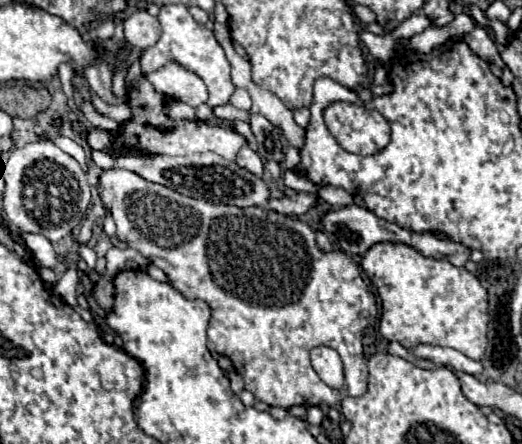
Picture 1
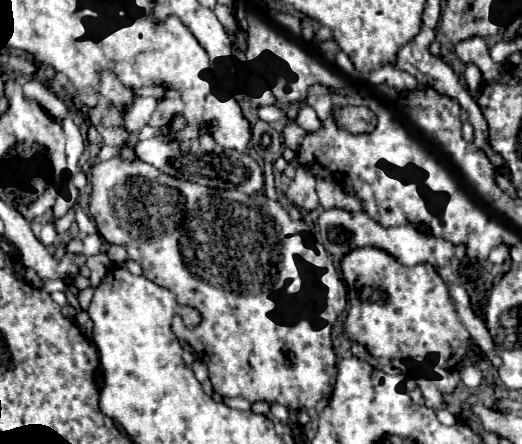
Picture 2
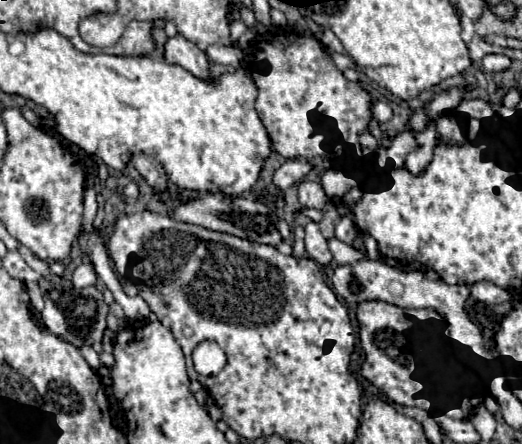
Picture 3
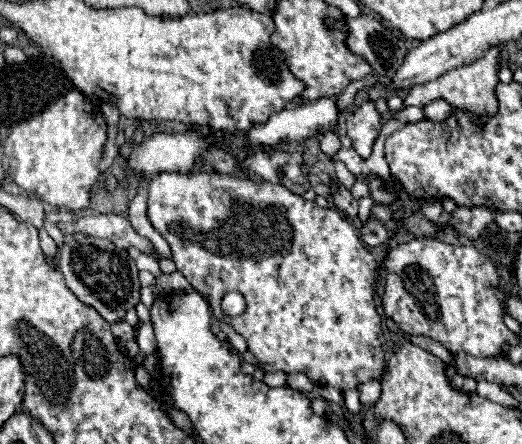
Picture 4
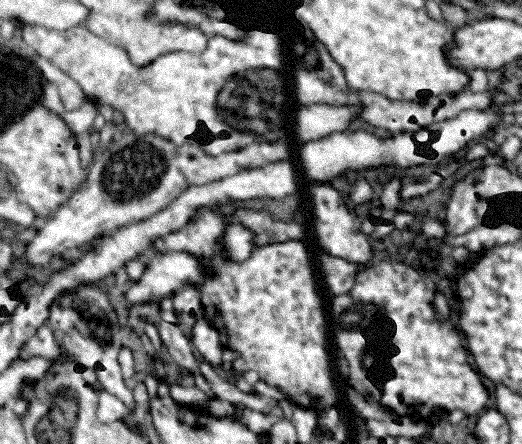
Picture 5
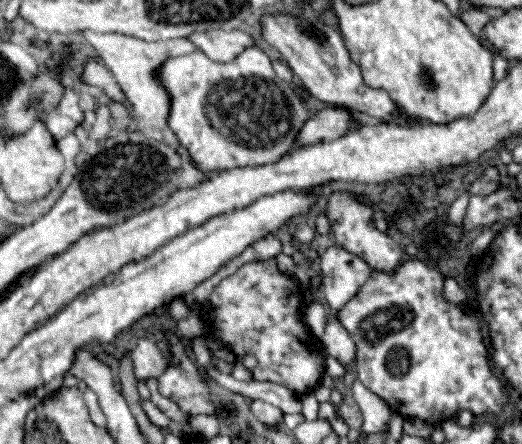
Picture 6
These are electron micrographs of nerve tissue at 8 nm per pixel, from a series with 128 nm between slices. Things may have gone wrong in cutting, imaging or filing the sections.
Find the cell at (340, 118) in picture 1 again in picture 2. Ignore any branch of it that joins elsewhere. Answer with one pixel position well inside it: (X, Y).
(357, 120)

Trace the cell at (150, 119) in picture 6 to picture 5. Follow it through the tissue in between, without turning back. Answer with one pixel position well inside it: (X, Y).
(116, 18)

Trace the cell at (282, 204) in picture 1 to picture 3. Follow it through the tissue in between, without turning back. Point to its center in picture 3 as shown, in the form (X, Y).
(317, 248)

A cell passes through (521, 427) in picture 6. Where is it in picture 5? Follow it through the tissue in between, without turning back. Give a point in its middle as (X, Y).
(492, 432)

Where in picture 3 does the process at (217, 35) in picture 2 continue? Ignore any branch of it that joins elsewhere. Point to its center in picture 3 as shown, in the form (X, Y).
(179, 51)

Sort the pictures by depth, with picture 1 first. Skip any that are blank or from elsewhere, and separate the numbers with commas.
1, 2, 3, 4, 5, 6

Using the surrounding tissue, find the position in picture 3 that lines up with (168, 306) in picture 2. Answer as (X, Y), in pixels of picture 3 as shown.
(181, 348)

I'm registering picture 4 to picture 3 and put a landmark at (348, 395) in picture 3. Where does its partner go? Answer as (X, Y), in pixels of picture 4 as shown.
(371, 335)

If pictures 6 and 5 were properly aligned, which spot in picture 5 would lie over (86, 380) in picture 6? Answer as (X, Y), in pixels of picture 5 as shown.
(101, 378)

